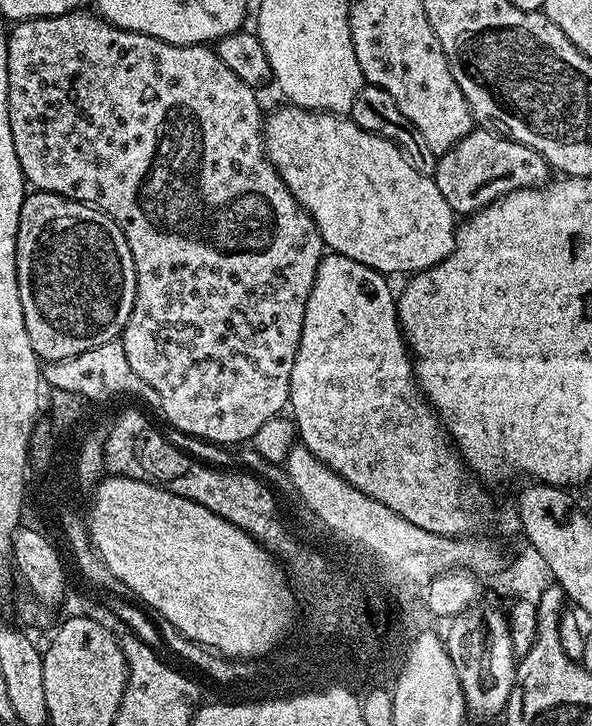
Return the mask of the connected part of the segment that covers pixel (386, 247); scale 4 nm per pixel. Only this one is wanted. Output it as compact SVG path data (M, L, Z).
M283 107L269 116L267 113L264 149L268 161L276 167L290 194L308 211L331 251L385 274L424 272L452 253L456 245L457 213L452 211L446 198L442 198L435 179L419 172L397 144L385 136L362 130L362 126L344 114Z

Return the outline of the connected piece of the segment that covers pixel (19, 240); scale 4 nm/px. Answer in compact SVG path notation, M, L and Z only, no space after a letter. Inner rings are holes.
M32 190L25 195L16 235L16 277L26 334L30 334L34 354L44 362L69 360L71 356L117 339L130 318L130 310L134 310L134 258L118 222L91 204L53 192Z

